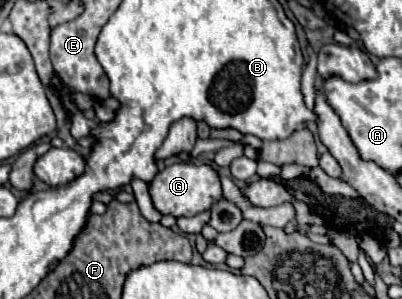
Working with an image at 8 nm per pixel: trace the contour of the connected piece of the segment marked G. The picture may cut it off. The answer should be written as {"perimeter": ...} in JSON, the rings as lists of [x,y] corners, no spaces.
{"perimeter":[[[180,162],[180,164],[172,164],[166,166],[162,172],[156,174],[154,182],[148,186],[150,188],[150,196],[154,202],[154,208],[160,214],[172,214],[172,216],[194,216],[198,212],[208,210],[214,202],[218,202],[222,196],[222,184],[220,184],[220,176],[218,172],[208,166],[208,164],[188,164],[188,162]]]}

